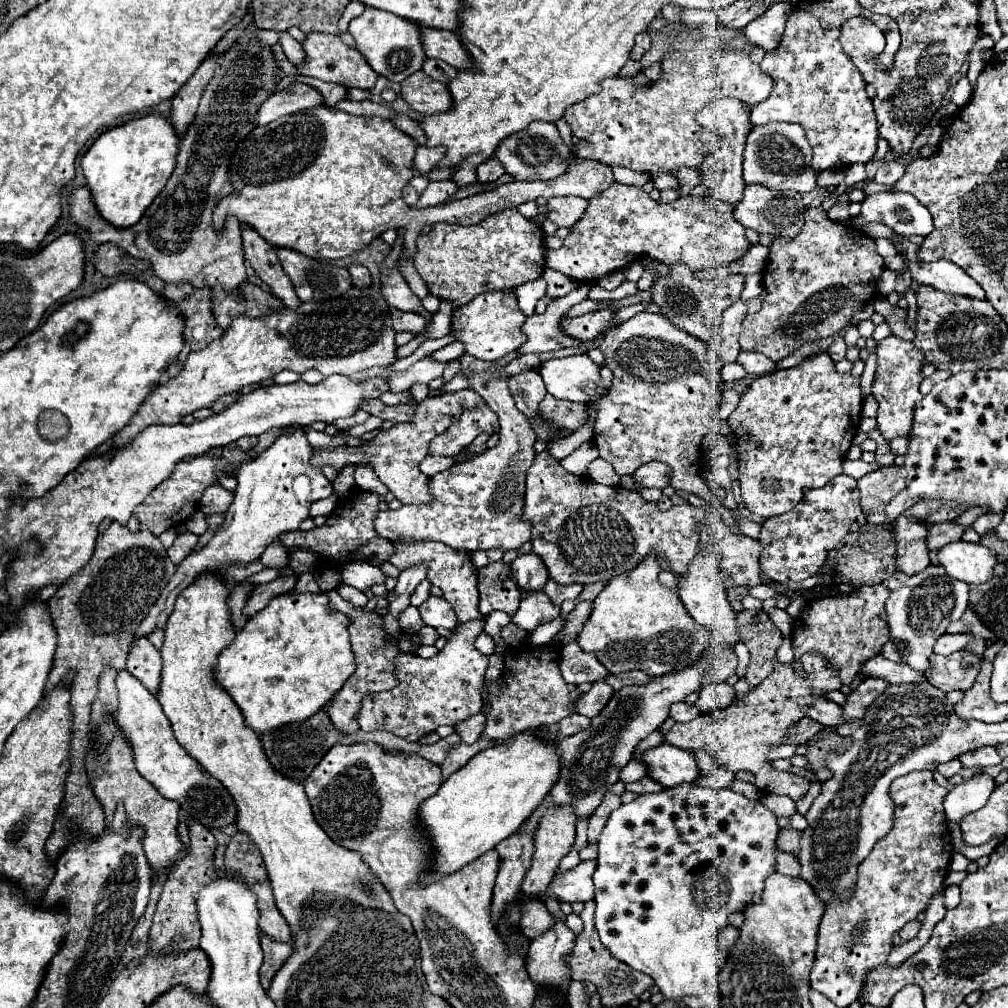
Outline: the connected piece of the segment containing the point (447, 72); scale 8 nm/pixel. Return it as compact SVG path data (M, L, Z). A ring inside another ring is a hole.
M426 57L426 61L422 63L422 71L426 75L430 75L432 79L436 79L436 81L448 83L454 77L456 69L452 65L448 65L446 61L436 61L434 57Z

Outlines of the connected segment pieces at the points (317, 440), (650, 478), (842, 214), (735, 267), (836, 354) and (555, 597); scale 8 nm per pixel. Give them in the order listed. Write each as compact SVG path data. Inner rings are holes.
M308 427L308 441L310 441L310 445L314 445L314 449L326 449L326 451L332 451L332 449L338 449L338 447L348 447L348 443L344 441L342 435L330 437L326 433L314 431L312 427Z
M650 461L646 465L642 465L634 477L636 477L636 483L642 485L642 487L656 487L656 489L664 489L670 481L670 467L666 463L660 463L660 461Z
M846 195L838 197L838 203L828 211L828 217L836 223L848 223L850 221L850 213L848 213L848 205L850 201L846 199Z
M752 245L742 259L734 261L732 265L716 269L716 275L718 277L726 277L730 273L742 273L742 275L760 273L760 271L764 271L766 261L768 261L768 247L764 247L764 245Z
M838 337L832 345L830 345L830 355L832 355L832 359L834 361L842 361L844 359L844 355L846 355L846 343L844 343L844 339L842 337Z
M548 581L546 587L544 587L544 591L548 593L550 601L560 607L564 601L576 599L576 597L580 595L580 591L582 591L582 585L570 585L570 587L568 587L568 585L558 585L558 583L554 583L554 581Z

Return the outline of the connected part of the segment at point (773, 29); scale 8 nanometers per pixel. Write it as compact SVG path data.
M774 3L770 9L751 21L744 29L746 39L756 47L762 47L766 53L778 47L778 41L784 31L784 23L790 15L792 7L788 3Z

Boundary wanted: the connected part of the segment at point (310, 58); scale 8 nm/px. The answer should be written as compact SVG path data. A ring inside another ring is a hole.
M308 33L302 41L302 49L306 53L304 61L300 65L294 65L302 75L310 75L328 83L336 83L342 87L358 87L370 91L378 79L374 69L366 63L366 59L350 45L338 41L338 35L326 35L326 33Z

